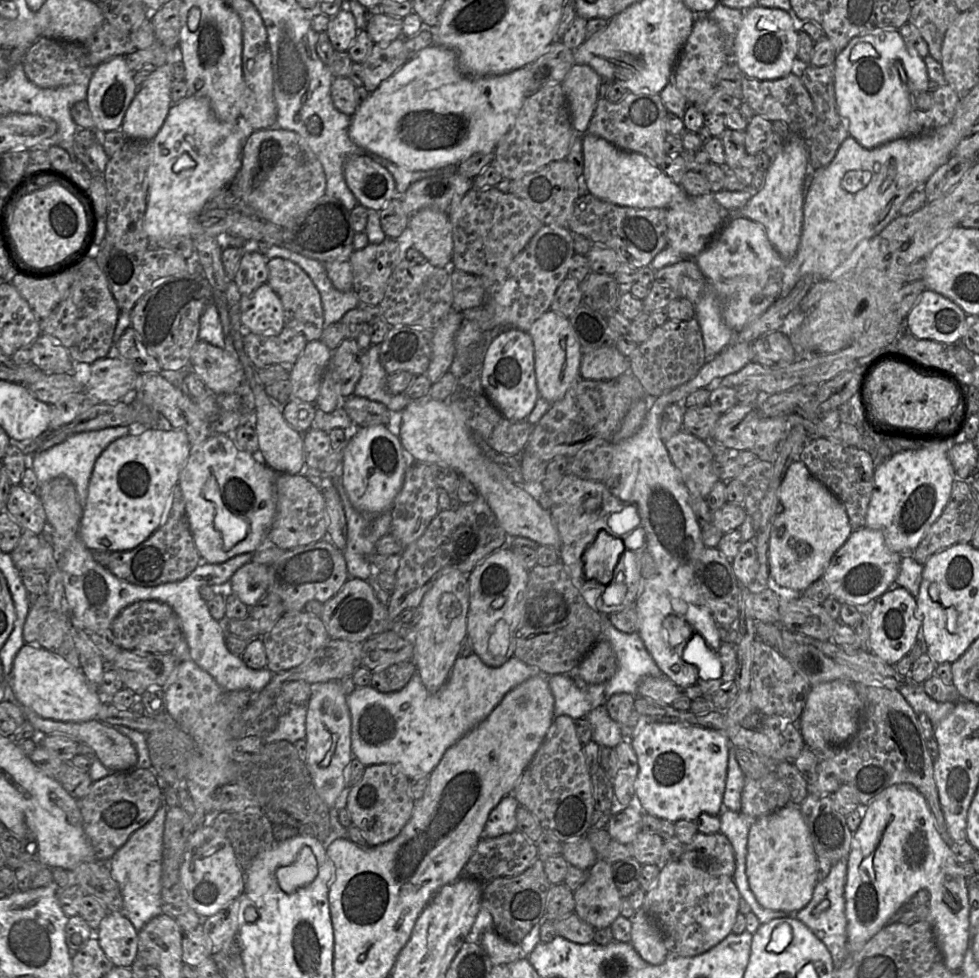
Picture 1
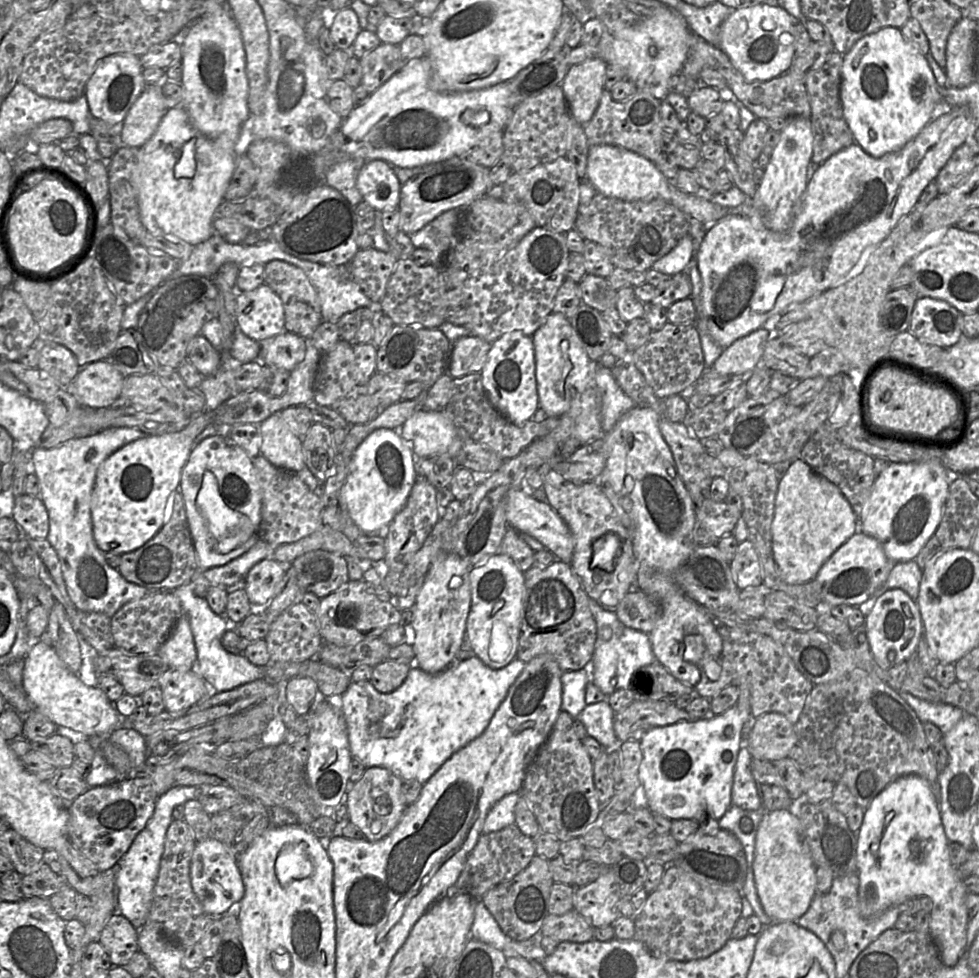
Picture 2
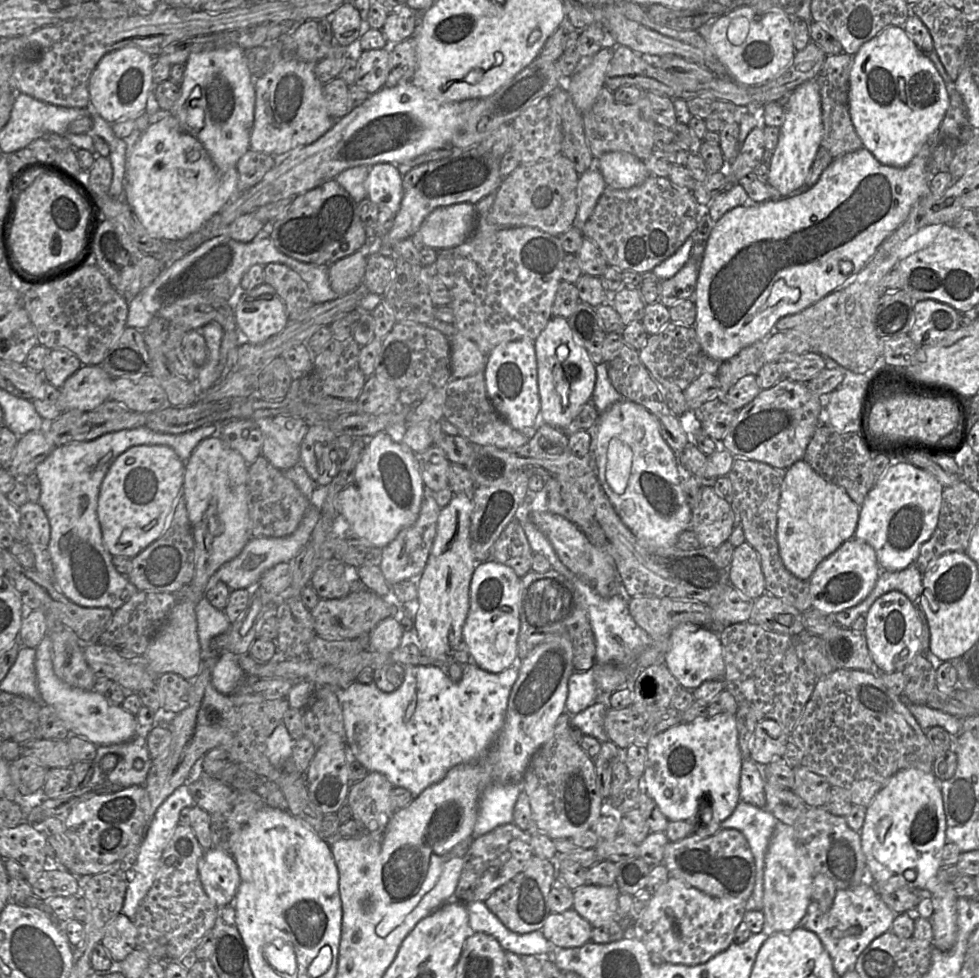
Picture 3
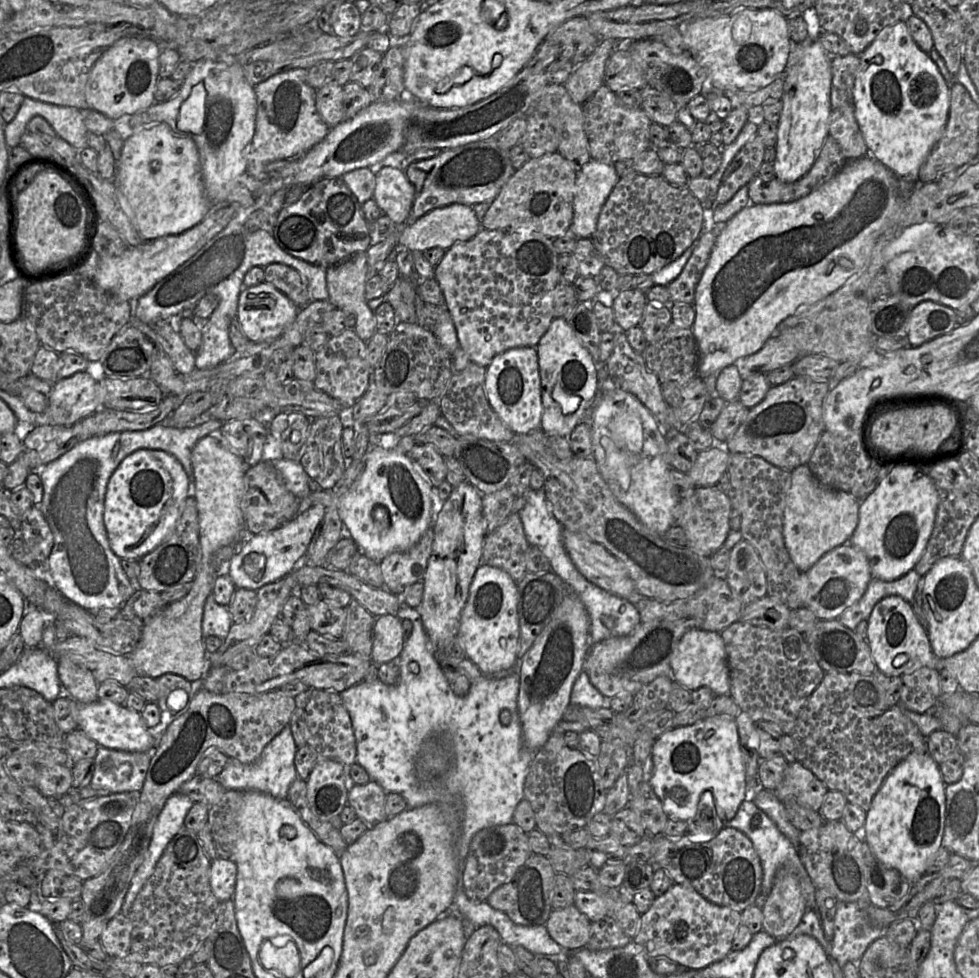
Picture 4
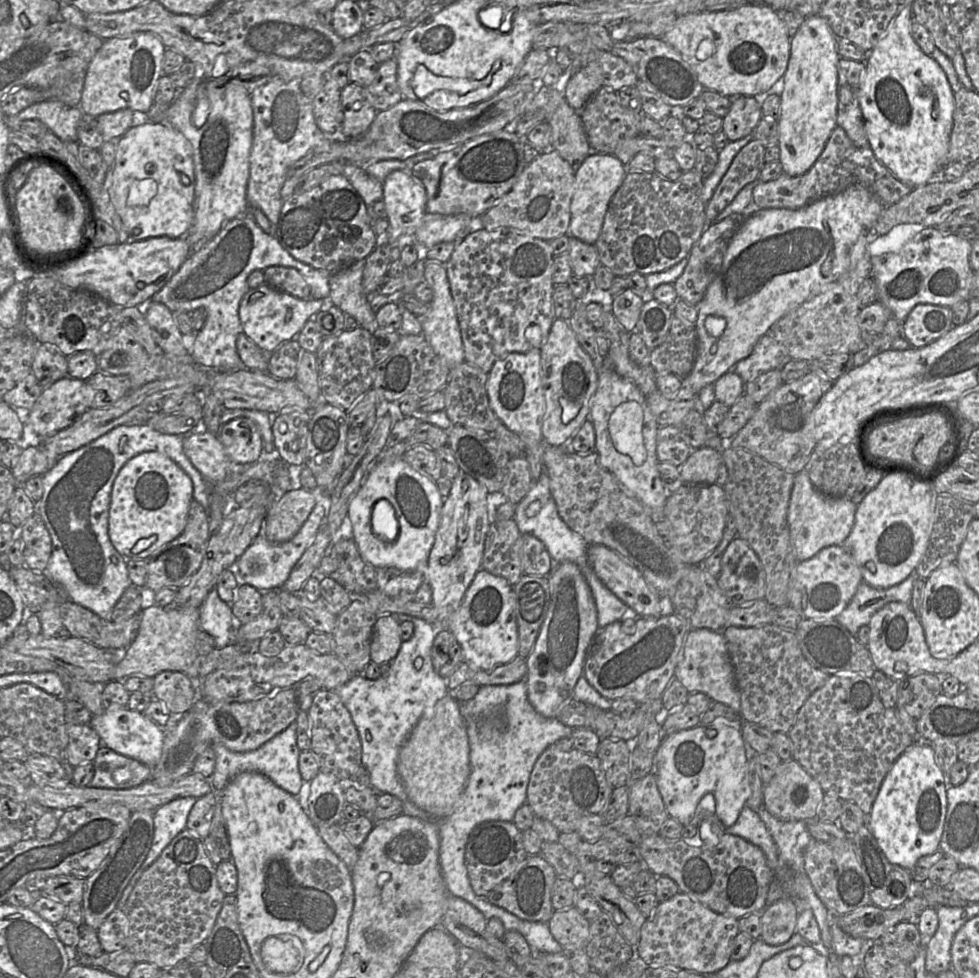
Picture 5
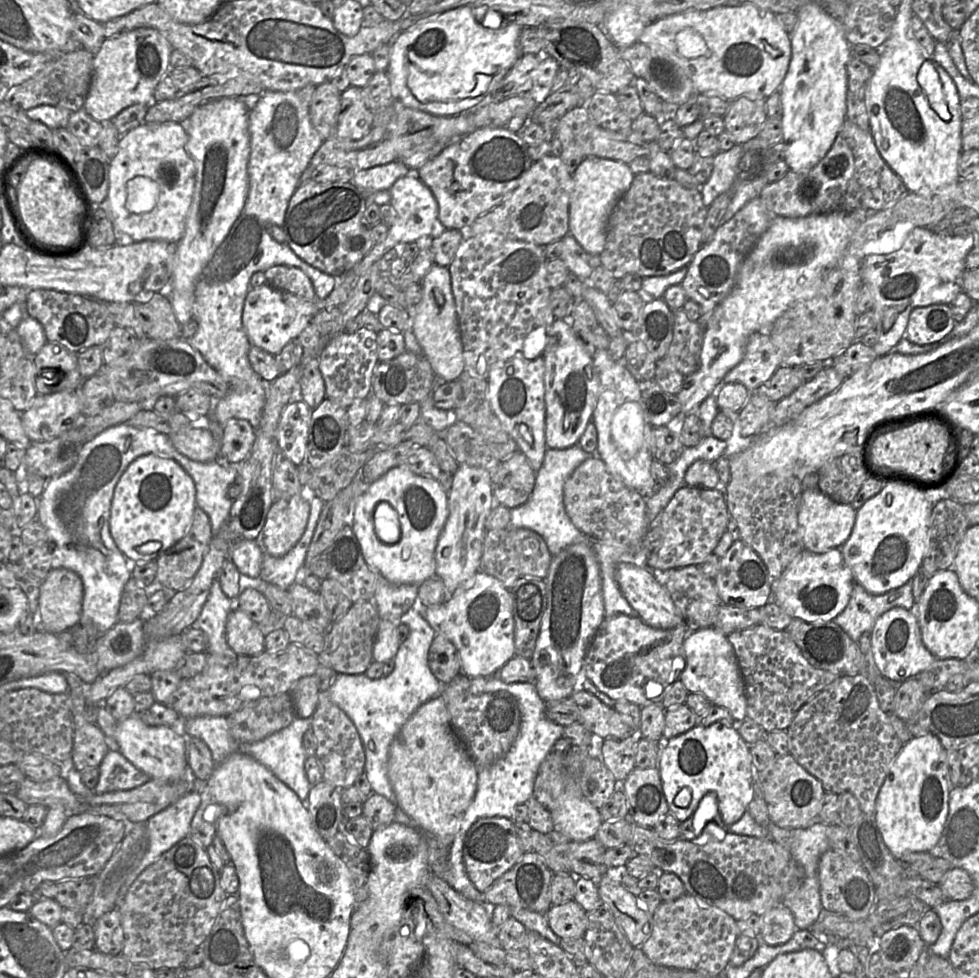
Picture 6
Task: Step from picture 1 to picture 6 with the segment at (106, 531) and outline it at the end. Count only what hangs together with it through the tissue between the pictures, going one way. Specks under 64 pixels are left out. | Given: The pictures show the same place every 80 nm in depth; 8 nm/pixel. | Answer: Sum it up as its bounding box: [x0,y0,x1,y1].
[110,455,196,560]

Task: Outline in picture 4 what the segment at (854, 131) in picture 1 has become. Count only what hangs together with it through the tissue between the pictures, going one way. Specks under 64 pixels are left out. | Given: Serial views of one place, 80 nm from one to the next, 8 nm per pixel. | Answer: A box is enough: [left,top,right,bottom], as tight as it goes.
[853,20,950,180]

